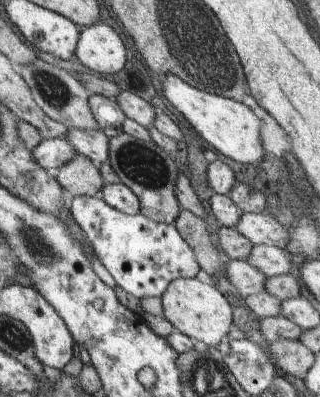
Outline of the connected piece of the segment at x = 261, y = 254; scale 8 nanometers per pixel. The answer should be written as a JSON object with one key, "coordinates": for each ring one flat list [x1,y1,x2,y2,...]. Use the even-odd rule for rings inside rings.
{"coordinates":[[256,245,246,260,267,277,286,274,293,269,291,252,279,246]]}

